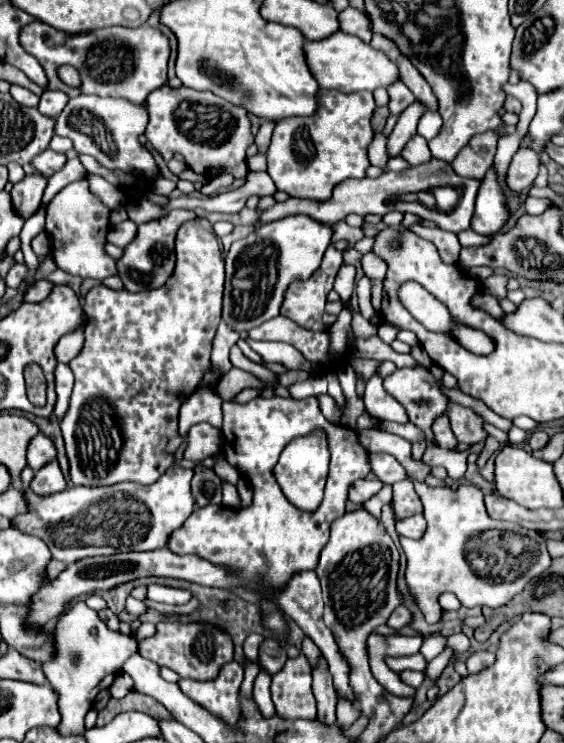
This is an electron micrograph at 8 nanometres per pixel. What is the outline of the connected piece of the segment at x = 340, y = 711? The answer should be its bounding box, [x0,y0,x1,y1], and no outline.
[336,699,362,727]

